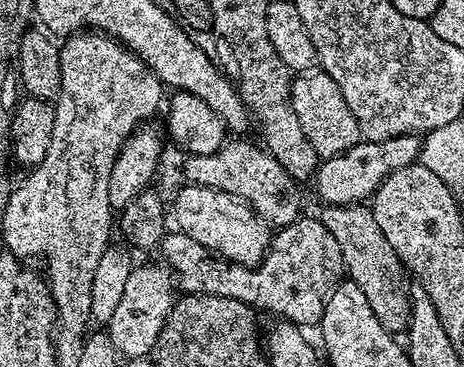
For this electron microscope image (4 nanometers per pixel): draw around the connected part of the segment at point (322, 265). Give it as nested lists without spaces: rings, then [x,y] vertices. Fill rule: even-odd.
[[[301,216],[289,226],[281,226],[271,235],[271,246],[268,253],[256,266],[243,266],[240,263],[230,262],[225,258],[213,256],[209,251],[192,240],[190,236],[181,232],[168,232],[158,245],[163,265],[174,275],[179,289],[184,294],[205,294],[206,296],[226,296],[239,302],[245,302],[247,306],[259,308],[261,311],[269,310],[279,316],[285,322],[292,322],[301,328],[319,327],[324,315],[324,304],[332,291],[340,285],[346,271],[342,252],[338,248],[338,240],[330,236],[330,232],[320,223],[319,217]]]

